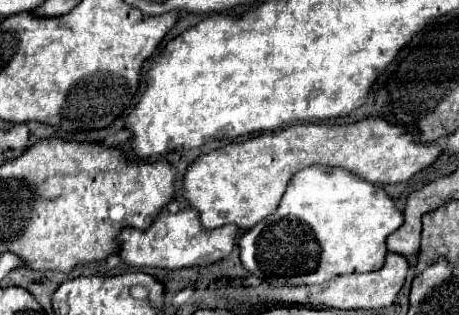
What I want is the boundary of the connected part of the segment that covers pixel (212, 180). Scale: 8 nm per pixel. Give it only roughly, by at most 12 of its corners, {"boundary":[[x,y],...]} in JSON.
{"boundary":[[381,118],[293,124],[199,156],[205,228],[249,230],[289,178],[339,166],[405,182],[441,146]]}

